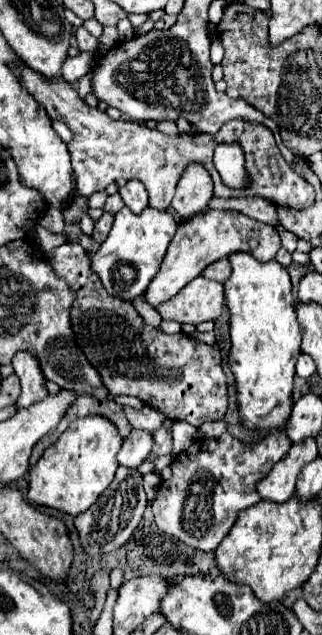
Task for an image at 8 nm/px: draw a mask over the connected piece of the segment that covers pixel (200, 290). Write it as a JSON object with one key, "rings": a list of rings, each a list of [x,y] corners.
{"rings":[[[202,275],[180,289],[168,303],[158,307],[164,319],[178,323],[198,325],[202,321],[214,321],[224,309],[224,287],[222,283],[208,281]]]}

